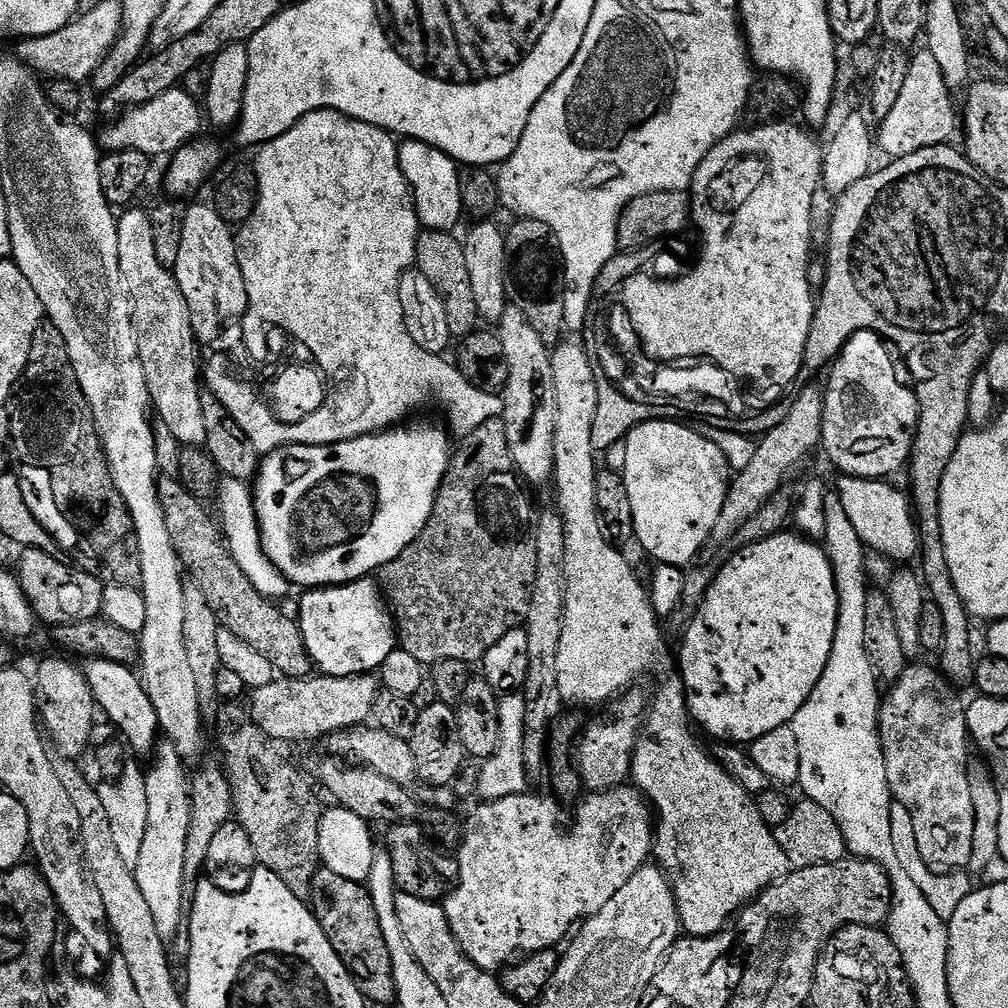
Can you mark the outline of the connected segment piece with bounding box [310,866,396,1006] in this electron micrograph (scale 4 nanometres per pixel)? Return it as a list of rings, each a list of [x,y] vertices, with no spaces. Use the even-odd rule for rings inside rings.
[[[320,867],[314,874],[314,882],[312,883],[312,894],[310,897],[310,907],[316,914],[316,920],[320,924],[320,931],[328,939],[328,943],[334,946],[336,951],[336,959],[341,960],[344,963],[347,975],[352,977],[353,984],[358,986],[358,990],[364,996],[365,1001],[369,1005],[372,1004],[390,1004],[390,1006],[396,1004],[396,986],[394,982],[394,966],[390,962],[390,950],[386,950],[386,938],[382,938],[382,926],[378,926],[378,914],[374,914],[374,902],[370,898],[367,887],[364,884],[358,882],[350,882],[350,878],[342,878],[339,874],[334,874],[334,870]]]

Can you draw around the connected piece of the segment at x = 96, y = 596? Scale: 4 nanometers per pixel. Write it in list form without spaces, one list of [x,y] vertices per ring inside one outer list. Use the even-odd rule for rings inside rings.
[[[26,548],[19,553],[18,579],[28,605],[35,612],[37,621],[44,620],[51,626],[95,620],[104,610],[104,581],[91,576],[79,566],[63,564],[60,556],[51,556],[37,548]]]

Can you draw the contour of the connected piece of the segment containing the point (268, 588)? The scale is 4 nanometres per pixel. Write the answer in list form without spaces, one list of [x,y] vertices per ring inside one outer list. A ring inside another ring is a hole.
[[[225,476],[220,481],[219,500],[218,523],[223,531],[224,541],[228,544],[230,554],[234,554],[234,562],[238,562],[238,566],[242,566],[242,574],[246,574],[246,578],[250,578],[250,582],[254,586],[254,590],[258,590],[258,594],[262,594],[273,602],[283,601],[283,596],[290,591],[290,585],[288,579],[278,570],[278,566],[274,566],[274,562],[270,562],[270,558],[264,553],[264,547],[260,544],[260,527],[256,521],[256,502],[253,489],[245,481]]]

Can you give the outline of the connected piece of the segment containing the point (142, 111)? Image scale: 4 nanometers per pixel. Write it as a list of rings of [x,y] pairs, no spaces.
[[[177,86],[154,98],[154,102],[146,102],[141,108],[129,108],[115,121],[112,127],[116,128],[109,130],[108,137],[102,140],[102,144],[108,152],[138,150],[150,158],[168,158],[179,152],[185,144],[197,139],[196,131],[200,128],[200,120],[202,124],[202,108],[197,97]]]

